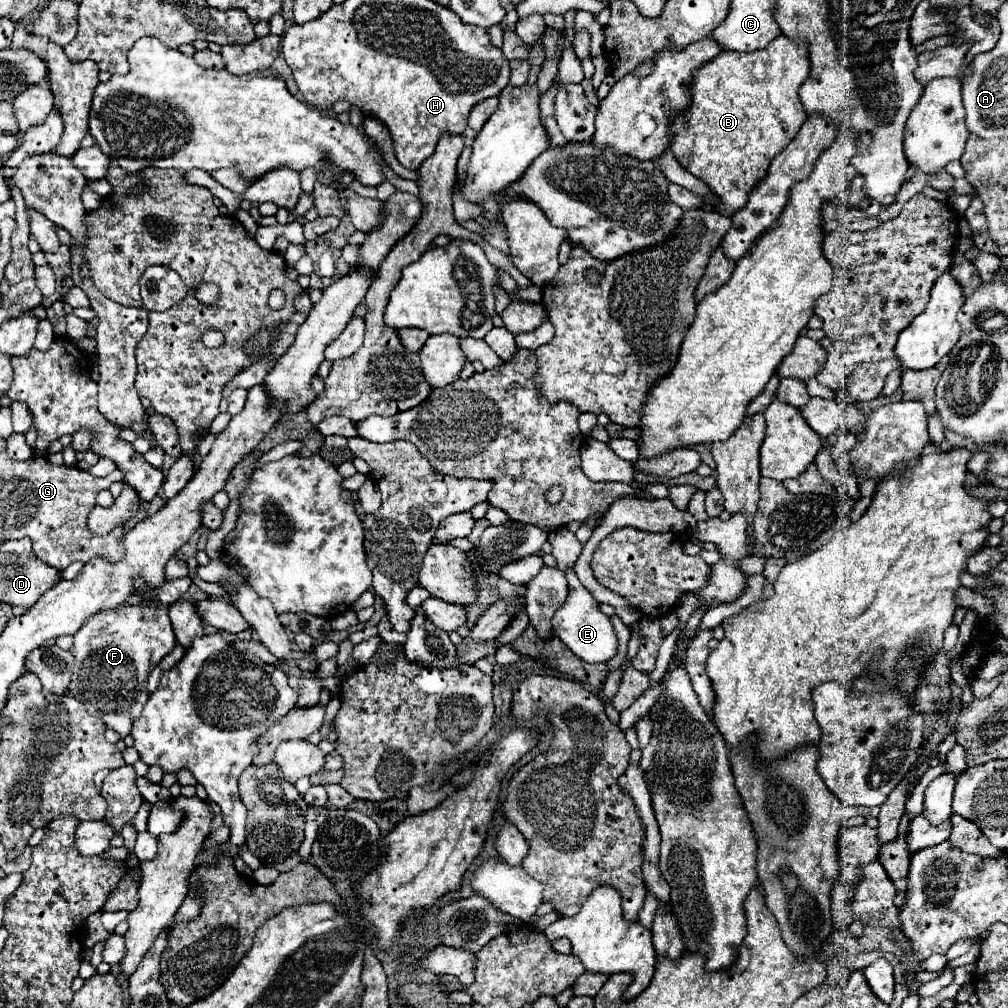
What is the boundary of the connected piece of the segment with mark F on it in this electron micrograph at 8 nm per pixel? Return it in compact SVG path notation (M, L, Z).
M163 603L121 605L115 611L99 611L87 617L69 649L75 657L69 693L79 699L91 715L103 719L107 727L125 737L131 733L131 723L141 715L149 699L147 675L175 645L177 639L167 615L167 605Z

